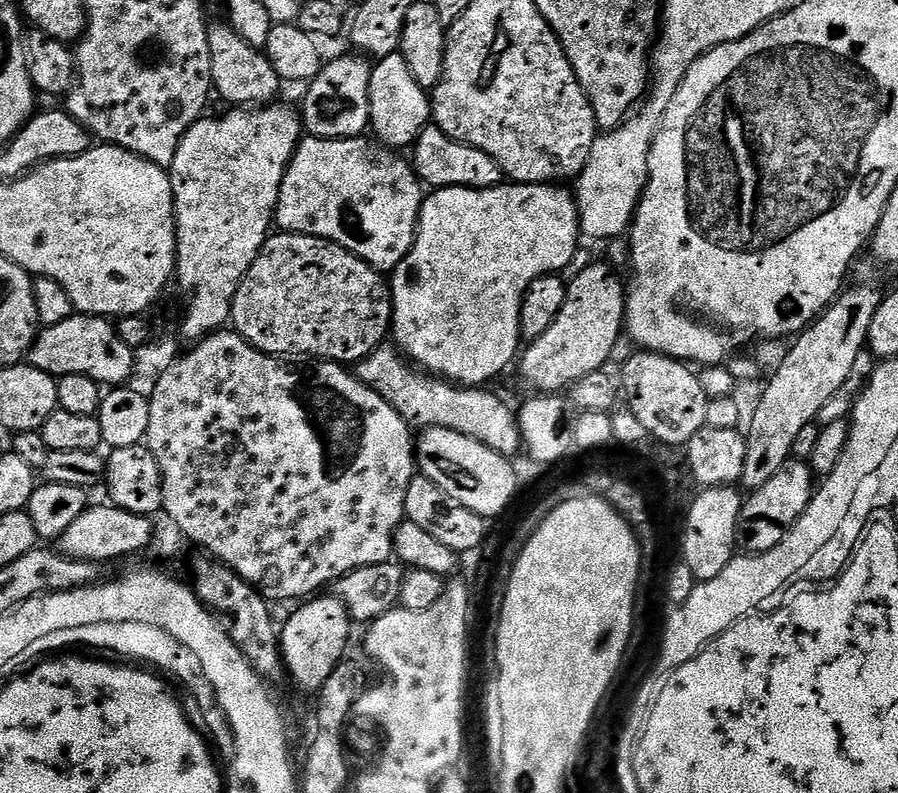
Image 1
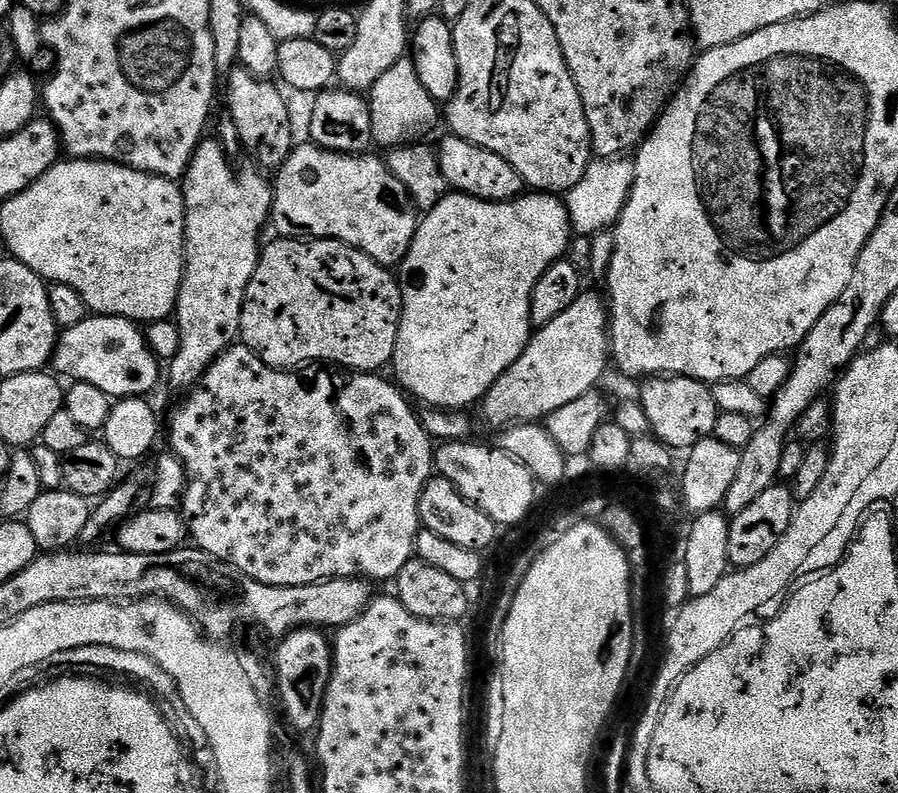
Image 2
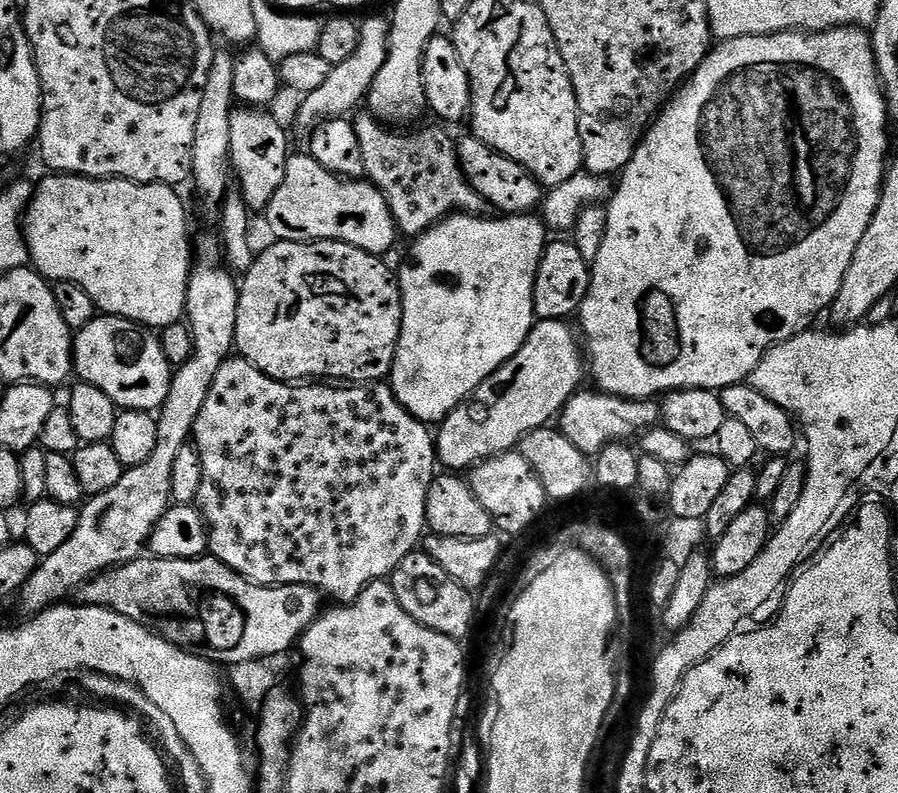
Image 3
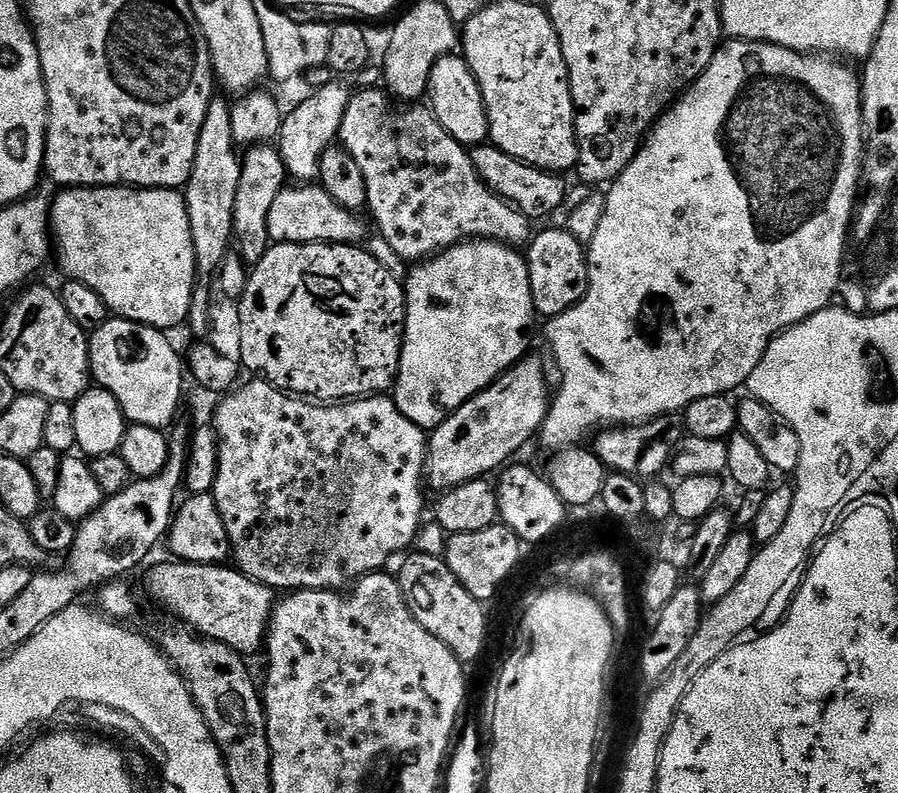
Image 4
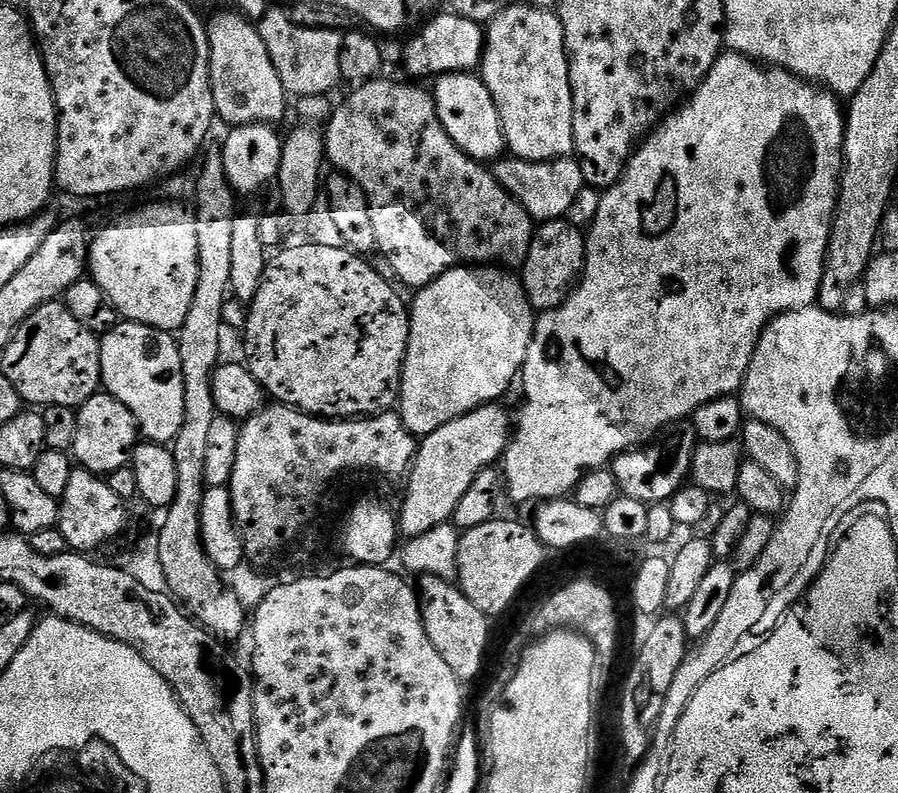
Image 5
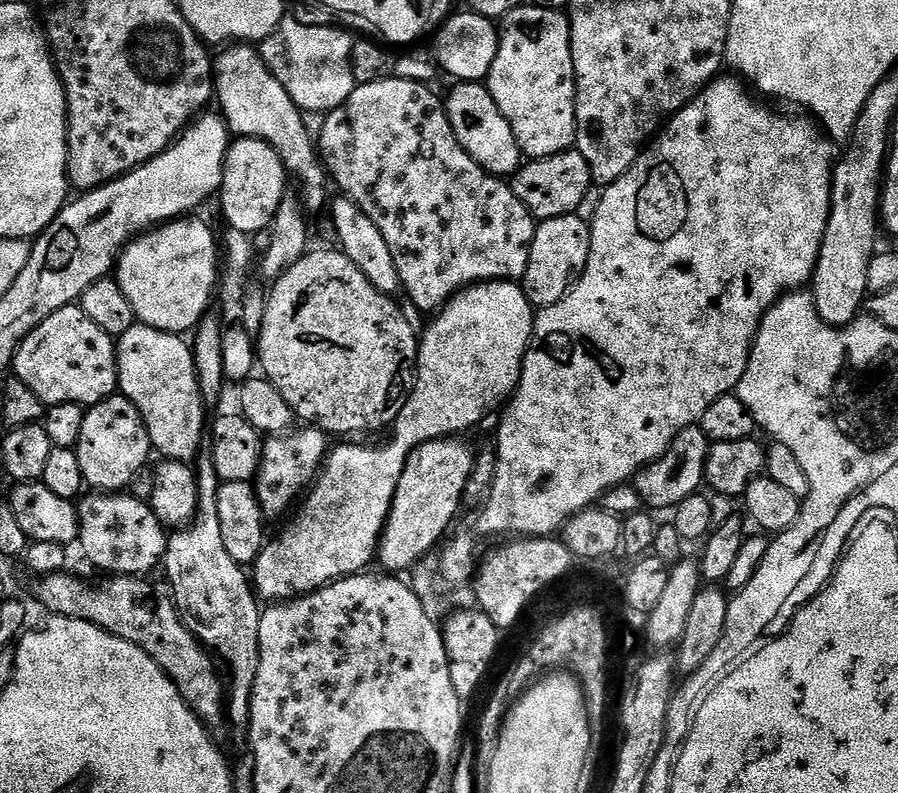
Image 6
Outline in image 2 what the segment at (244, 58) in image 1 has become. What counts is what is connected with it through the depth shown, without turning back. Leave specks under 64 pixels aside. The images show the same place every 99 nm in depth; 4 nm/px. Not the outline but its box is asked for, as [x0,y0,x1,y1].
[226,67,293,169]

